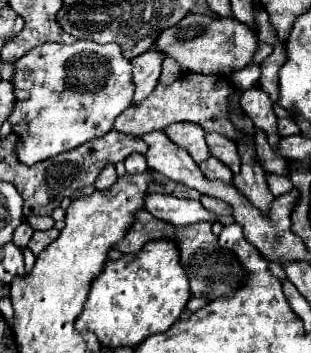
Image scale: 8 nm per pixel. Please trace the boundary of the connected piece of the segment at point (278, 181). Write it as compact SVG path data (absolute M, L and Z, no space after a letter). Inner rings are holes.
M266 176L268 178L268 186L272 190L272 194L280 196L284 192L290 192L290 182L284 176Z

